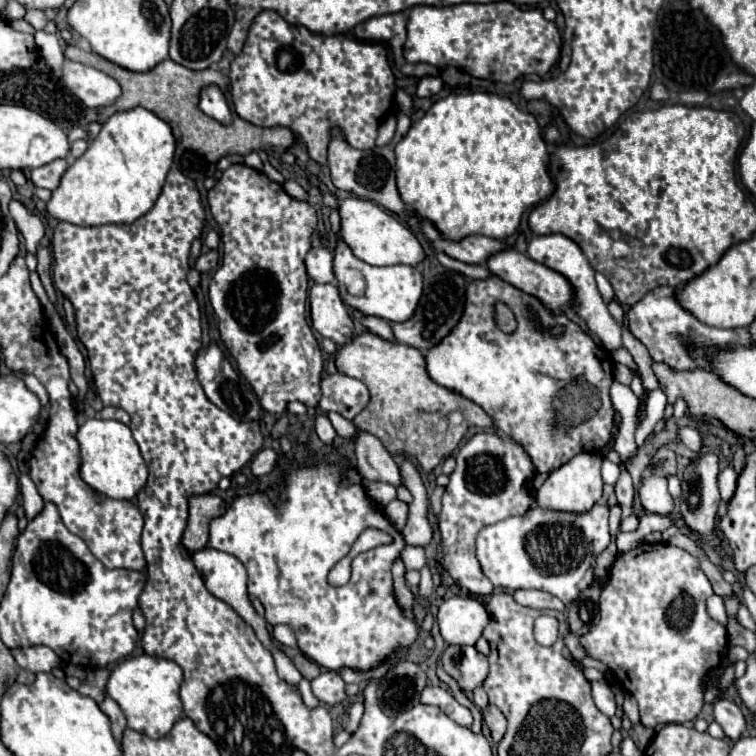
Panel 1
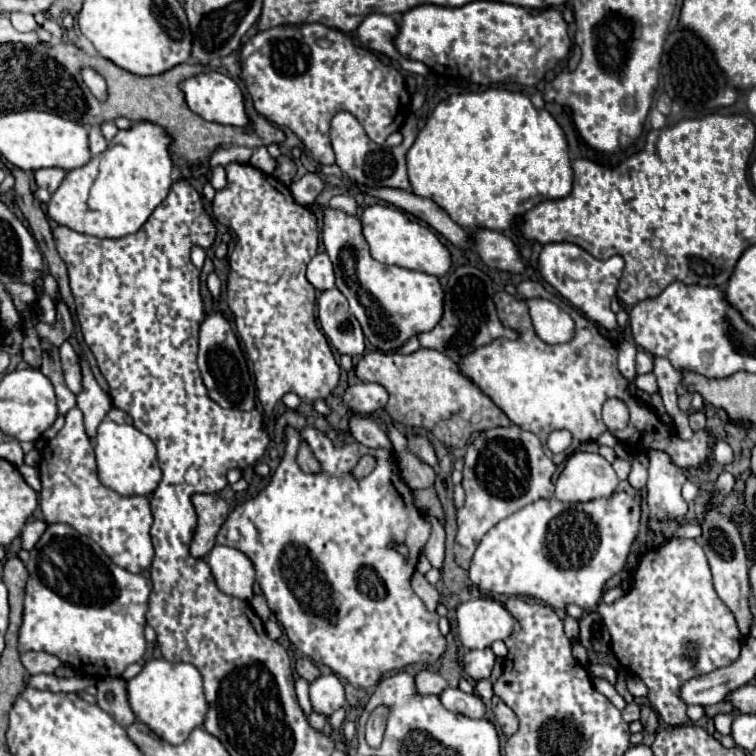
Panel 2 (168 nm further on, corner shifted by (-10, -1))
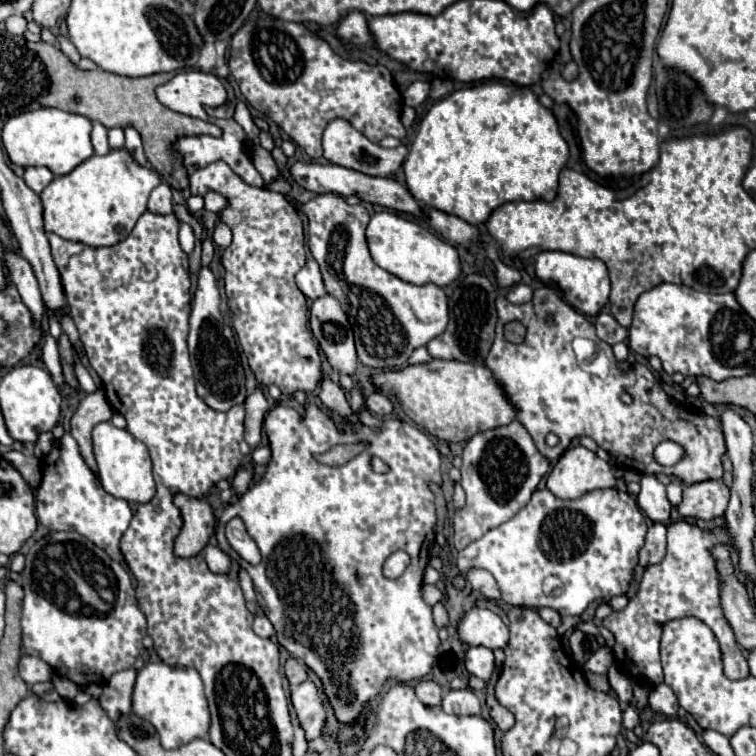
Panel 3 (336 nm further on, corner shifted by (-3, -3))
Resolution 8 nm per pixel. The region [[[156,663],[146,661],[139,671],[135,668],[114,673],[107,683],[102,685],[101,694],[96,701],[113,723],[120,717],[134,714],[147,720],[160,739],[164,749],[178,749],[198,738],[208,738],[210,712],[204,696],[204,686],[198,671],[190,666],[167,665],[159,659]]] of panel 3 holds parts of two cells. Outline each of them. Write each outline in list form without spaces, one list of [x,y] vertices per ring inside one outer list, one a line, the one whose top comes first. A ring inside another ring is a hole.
[[[159,659],[155,661],[156,663],[150,663],[150,660],[147,660],[145,666],[137,671],[132,691],[132,714],[147,720],[154,727],[164,749],[174,750],[178,749],[180,745],[193,741],[193,739],[208,738],[210,712],[198,671],[190,666],[167,665]]]
[[[135,668],[124,669],[114,673],[107,683],[102,685],[101,694],[96,701],[113,723],[117,724],[120,717],[132,714],[132,691],[136,676]]]

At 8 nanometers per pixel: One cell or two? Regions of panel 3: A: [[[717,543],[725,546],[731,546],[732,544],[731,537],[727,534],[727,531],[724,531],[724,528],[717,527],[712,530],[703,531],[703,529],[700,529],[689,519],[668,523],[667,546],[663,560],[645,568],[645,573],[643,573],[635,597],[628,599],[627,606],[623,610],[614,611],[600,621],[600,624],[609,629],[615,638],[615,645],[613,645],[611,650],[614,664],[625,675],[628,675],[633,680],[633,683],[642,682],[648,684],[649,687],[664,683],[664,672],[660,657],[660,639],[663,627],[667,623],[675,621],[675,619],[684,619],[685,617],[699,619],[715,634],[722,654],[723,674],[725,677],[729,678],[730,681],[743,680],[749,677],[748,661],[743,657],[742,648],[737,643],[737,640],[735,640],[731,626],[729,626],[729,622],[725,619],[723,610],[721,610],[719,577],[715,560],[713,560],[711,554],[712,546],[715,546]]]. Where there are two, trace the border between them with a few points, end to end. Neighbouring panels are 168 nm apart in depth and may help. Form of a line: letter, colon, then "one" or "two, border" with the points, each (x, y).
A: one

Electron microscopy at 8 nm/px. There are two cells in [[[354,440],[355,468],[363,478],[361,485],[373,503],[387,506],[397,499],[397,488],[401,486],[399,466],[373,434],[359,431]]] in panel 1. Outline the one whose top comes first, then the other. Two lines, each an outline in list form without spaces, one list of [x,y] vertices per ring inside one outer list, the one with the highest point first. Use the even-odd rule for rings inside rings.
[[[359,431],[354,440],[355,468],[361,478],[387,482],[396,489],[401,486],[402,478],[399,466],[379,438],[369,432]]]
[[[362,479],[361,485],[376,505],[387,506],[389,502],[397,499],[396,487],[388,485],[387,482]]]

